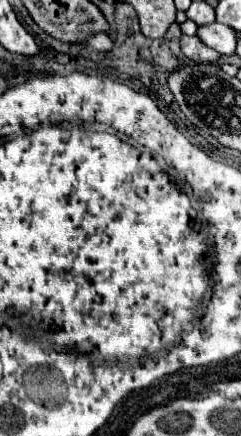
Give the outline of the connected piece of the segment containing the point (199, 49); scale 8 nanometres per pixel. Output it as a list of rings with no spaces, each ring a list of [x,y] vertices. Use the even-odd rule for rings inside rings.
[[[183,34],[181,36],[181,50],[193,62],[215,62],[219,58],[219,54],[213,48],[205,46],[199,40],[199,36],[187,36],[187,34]]]

